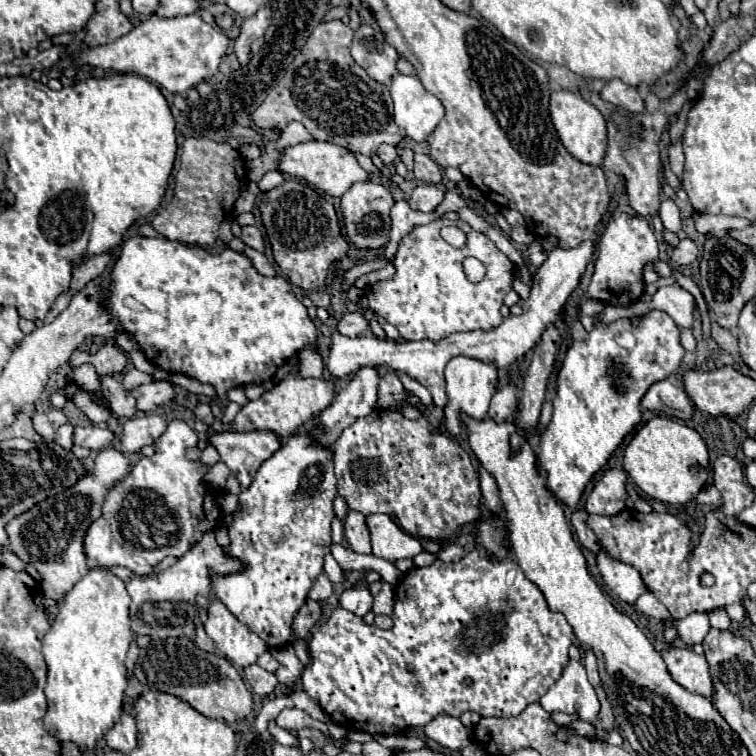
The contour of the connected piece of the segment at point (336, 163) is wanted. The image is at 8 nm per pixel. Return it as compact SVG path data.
M307 141L307 143L287 147L283 151L279 169L291 177L299 177L311 183L313 187L329 193L331 197L341 197L353 183L371 179L369 173L357 163L357 157L349 149L333 145L333 143L325 143L325 141Z

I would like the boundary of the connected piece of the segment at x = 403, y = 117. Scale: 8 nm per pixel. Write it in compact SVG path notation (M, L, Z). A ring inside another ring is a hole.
M395 75L391 97L395 103L393 119L413 141L425 141L445 117L443 103L415 75Z

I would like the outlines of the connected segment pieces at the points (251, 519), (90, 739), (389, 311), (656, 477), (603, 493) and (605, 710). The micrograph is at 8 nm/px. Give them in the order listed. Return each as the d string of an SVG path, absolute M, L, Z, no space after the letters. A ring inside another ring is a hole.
M317 425L315 433L303 431L291 435L289 441L259 467L251 487L239 495L239 509L233 513L233 523L229 525L231 545L225 547L229 555L243 559L243 571L225 577L213 577L215 595L241 623L263 637L271 649L289 643L291 619L295 611L307 601L307 591L323 571L323 555L331 545L331 519L335 517L333 499L339 487L333 471L333 451L331 447L317 441L317 435L323 431L325 427Z
M97 565L97 567L91 567L73 585L73 589L59 599L57 605L59 605L59 613L55 617L55 623L51 625L51 629L43 639L43 657L49 669L47 685L45 685L49 709L43 719L43 725L59 741L73 741L81 749L93 749L95 743L107 731L107 727L111 727L111 723L115 723L115 719L119 719L121 715L123 691L127 687L125 657L127 657L129 643L133 639L131 617L129 617L131 597L127 593L125 581L121 581L107 567Z
M435 219L427 225L413 227L413 231L401 239L397 255L393 259L395 277L389 281L379 281L369 287L367 299L369 307L387 323L397 327L405 341L439 341L455 331L491 331L501 323L501 303L503 297L513 289L515 265L507 259L497 245L483 233L475 231L469 223L457 219ZM455 225L467 235L467 245L461 249L451 247L441 237L441 227ZM475 257L485 267L487 273L483 281L471 283L463 273L463 259Z
M655 415L629 441L623 453L623 467L633 483L651 499L685 507L695 501L697 493L709 479L709 453L701 435L665 415Z
M609 469L593 487L589 499L585 501L585 511L589 515L617 515L625 509L627 475L621 469Z
M597 685L597 687L595 687L595 693L597 693L599 703L601 703L601 711L599 711L599 715L597 715L597 723L595 723L595 725L601 727L601 729L613 729L615 717L613 717L613 711L611 711L611 705L609 705L609 701L607 701L607 697L605 697L603 687Z

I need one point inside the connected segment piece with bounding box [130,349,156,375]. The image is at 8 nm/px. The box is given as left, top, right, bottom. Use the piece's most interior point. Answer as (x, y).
(140, 361)

